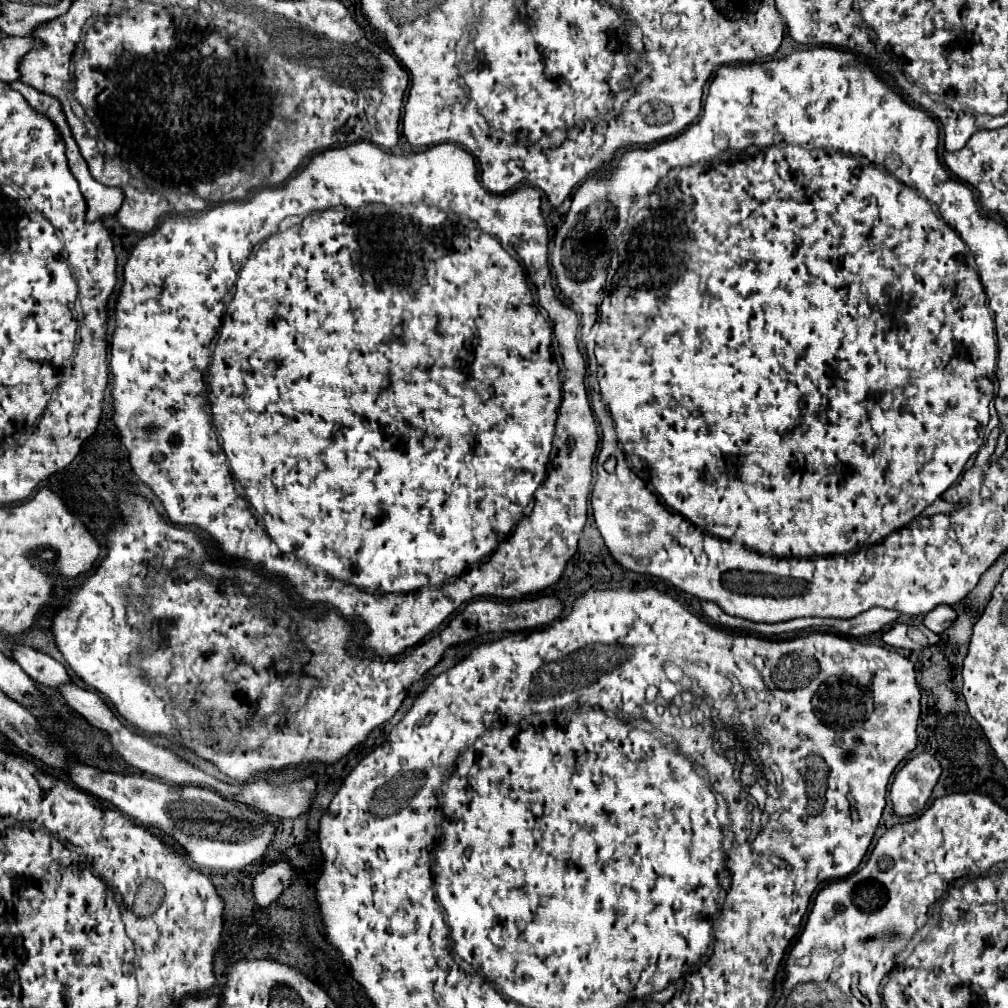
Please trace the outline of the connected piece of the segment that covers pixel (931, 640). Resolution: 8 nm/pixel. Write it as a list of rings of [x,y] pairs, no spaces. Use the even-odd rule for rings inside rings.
[[[896,624],[888,632],[884,632],[882,640],[894,648],[906,648],[906,650],[924,650],[928,646],[934,646],[940,636],[932,630],[928,630],[924,624],[920,626],[908,626],[908,624]]]

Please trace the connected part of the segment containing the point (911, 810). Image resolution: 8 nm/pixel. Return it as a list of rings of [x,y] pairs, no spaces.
[[[920,752],[906,760],[890,786],[890,800],[898,816],[912,816],[924,810],[932,788],[942,774],[940,762],[930,752]]]

